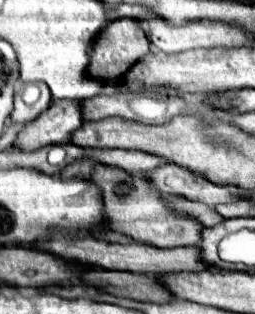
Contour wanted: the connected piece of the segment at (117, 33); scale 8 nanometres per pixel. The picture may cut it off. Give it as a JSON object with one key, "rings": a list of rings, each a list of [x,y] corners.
{"rings":[[[117,19],[103,29],[91,51],[89,73],[99,79],[125,75],[149,55],[149,39],[137,19]]]}

